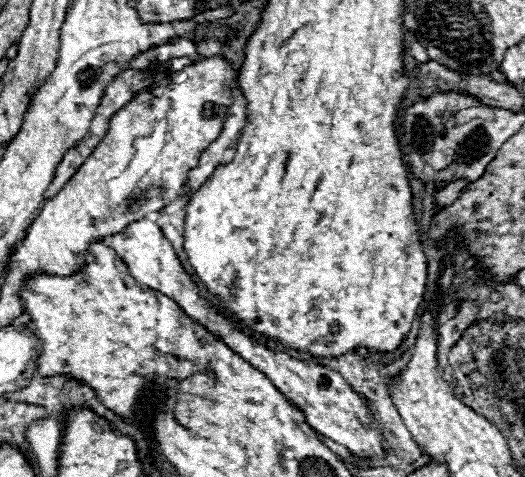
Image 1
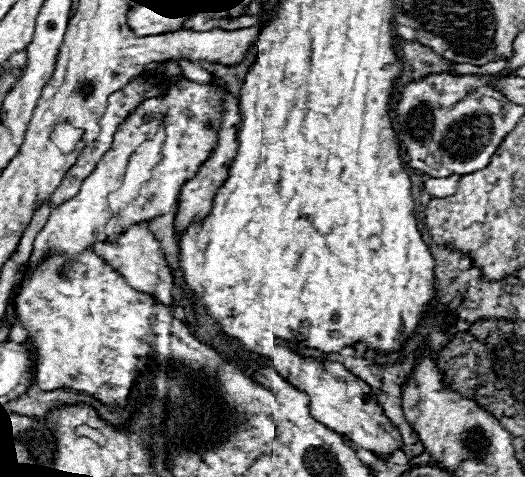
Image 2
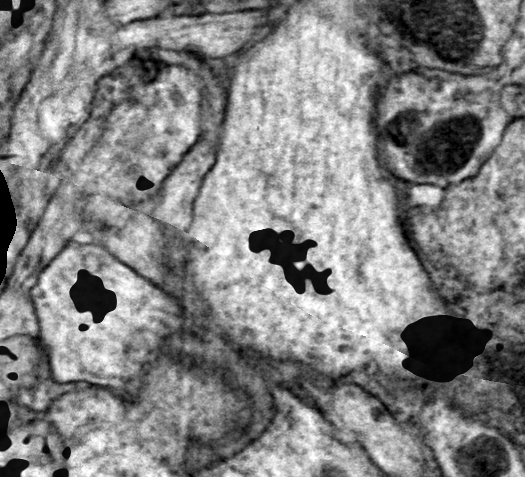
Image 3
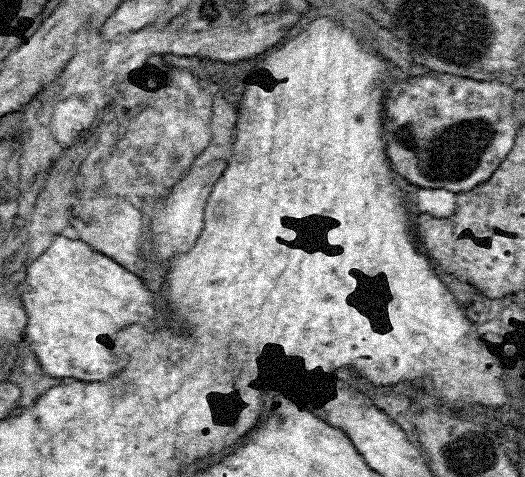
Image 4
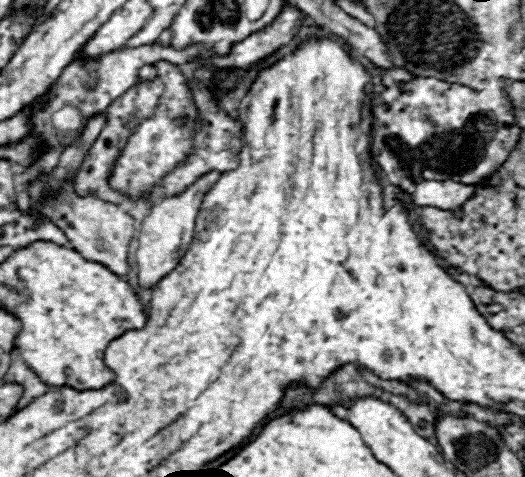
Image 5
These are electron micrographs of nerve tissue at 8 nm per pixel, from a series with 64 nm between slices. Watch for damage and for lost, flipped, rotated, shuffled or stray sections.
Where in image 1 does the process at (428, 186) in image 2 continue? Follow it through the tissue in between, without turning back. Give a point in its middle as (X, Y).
(446, 197)

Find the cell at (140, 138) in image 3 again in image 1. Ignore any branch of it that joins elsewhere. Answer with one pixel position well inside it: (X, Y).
(139, 169)

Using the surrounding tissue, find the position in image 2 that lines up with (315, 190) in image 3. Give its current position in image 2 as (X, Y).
(327, 184)

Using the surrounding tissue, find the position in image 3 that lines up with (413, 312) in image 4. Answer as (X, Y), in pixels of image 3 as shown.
(401, 307)

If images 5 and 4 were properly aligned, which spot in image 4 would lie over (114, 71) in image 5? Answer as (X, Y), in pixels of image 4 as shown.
(121, 63)

